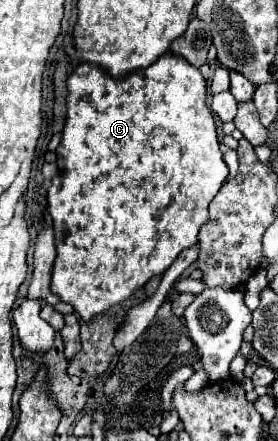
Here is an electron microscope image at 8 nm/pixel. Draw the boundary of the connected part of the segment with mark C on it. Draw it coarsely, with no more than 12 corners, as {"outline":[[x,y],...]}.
{"outline":[[171,51],[67,81],[51,291],[89,321],[197,243],[229,169]]}

